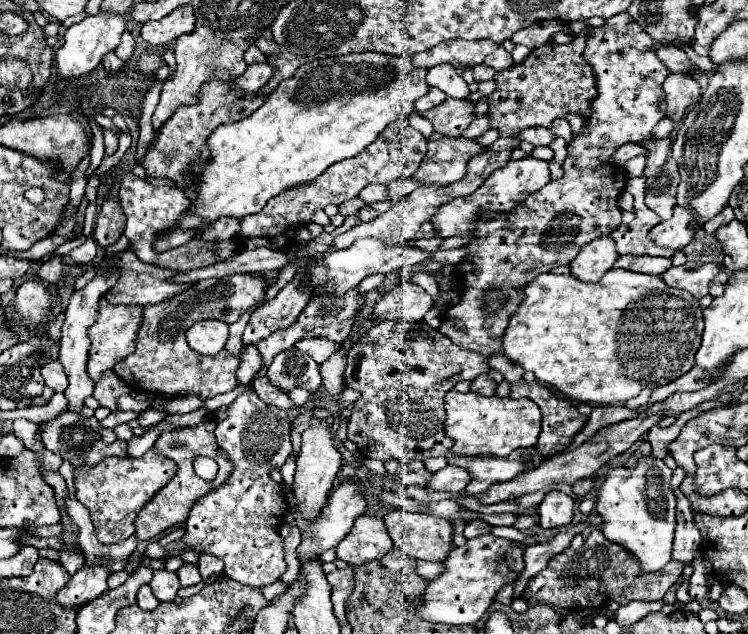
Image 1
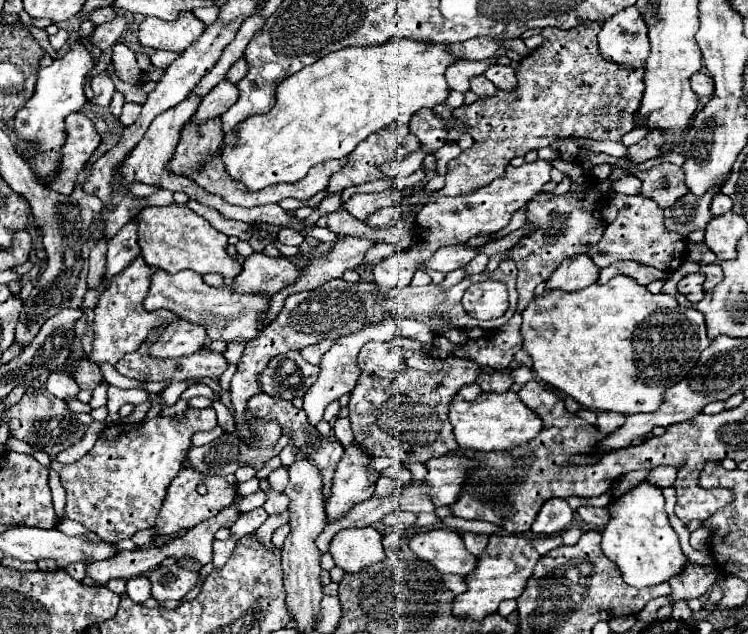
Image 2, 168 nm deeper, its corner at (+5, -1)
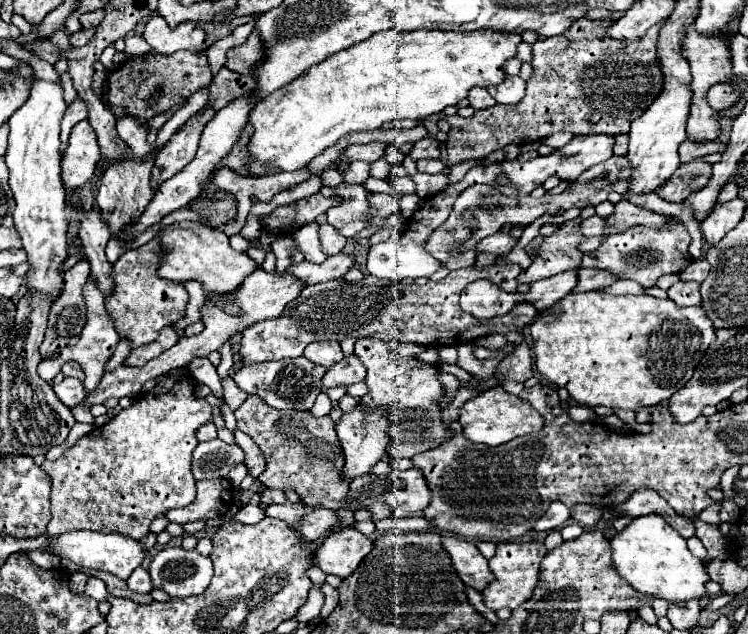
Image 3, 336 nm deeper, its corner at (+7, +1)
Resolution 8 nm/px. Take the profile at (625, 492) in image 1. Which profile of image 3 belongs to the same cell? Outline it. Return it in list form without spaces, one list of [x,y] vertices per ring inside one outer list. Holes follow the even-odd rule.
[[[657,514],[635,518],[623,532],[615,534],[611,540],[611,550],[617,572],[623,574],[623,578],[641,594],[663,598],[669,604],[709,596],[705,584],[711,582],[711,578],[703,562],[689,552],[685,538]]]

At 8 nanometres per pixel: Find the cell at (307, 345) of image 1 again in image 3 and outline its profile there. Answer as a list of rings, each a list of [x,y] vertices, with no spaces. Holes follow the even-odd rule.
[[[313,342],[305,348],[303,356],[315,364],[331,368],[333,364],[337,364],[343,358],[343,352],[337,342]]]

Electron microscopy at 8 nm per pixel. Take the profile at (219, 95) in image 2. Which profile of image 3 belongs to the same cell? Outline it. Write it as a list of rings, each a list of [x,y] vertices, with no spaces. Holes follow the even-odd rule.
[[[201,110],[199,114],[191,116],[191,122],[183,124],[171,140],[163,146],[163,150],[157,154],[153,170],[151,170],[151,186],[157,190],[165,180],[181,172],[193,158],[199,146],[199,136],[205,128],[205,124],[215,116],[215,110]]]

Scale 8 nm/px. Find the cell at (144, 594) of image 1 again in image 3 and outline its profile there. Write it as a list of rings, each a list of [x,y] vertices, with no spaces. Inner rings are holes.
[[[137,568],[137,570],[129,576],[127,586],[129,586],[129,590],[139,592],[139,594],[143,594],[143,592],[151,592],[151,590],[153,590],[151,576],[149,576],[149,572],[147,572],[145,568]]]

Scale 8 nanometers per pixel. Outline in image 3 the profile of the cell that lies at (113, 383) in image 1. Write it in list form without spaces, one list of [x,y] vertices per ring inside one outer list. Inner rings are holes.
[[[65,362],[61,366],[61,374],[63,376],[73,376],[73,378],[79,378],[79,380],[85,380],[85,372],[81,370],[79,362]]]

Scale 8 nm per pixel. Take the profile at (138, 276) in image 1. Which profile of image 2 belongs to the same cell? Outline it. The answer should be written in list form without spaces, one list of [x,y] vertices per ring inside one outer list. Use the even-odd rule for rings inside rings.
[[[153,268],[151,274],[151,286],[149,294],[143,302],[147,310],[171,310],[179,318],[185,318],[189,322],[203,324],[207,328],[207,334],[211,340],[251,340],[255,338],[267,324],[259,324],[259,312],[267,308],[267,296],[255,296],[255,294],[237,294],[231,290],[231,286],[225,288],[211,288],[207,286],[199,274],[191,270],[183,270],[177,274],[169,274],[161,268]]]

